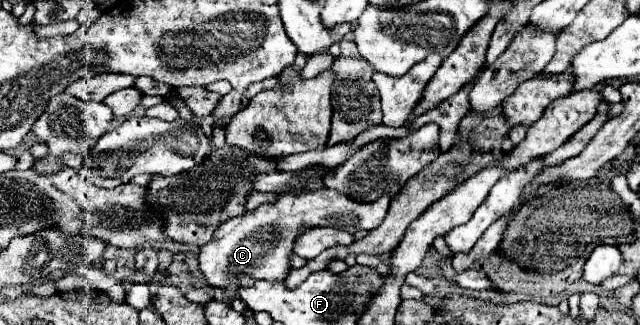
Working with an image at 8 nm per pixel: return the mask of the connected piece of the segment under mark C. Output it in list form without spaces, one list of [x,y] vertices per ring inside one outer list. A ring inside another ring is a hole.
[[[322,187],[318,191],[300,191],[300,193],[280,193],[274,203],[264,203],[254,211],[246,211],[238,217],[226,219],[218,225],[210,243],[202,245],[198,251],[198,269],[208,287],[220,289],[242,289],[244,281],[260,281],[268,279],[272,283],[280,283],[288,277],[290,257],[294,253],[296,237],[310,227],[336,227],[348,233],[356,233],[356,229],[372,231],[376,229],[392,203],[394,195],[386,189],[382,197],[372,203],[354,201],[336,193],[334,189]]]

